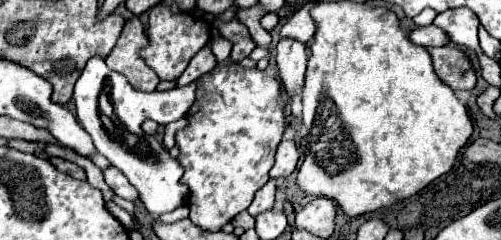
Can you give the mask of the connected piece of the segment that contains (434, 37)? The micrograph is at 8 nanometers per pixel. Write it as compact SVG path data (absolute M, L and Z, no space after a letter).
M434 24L424 26L424 28L414 28L414 30L410 30L410 32L408 32L408 38L410 38L410 42L414 42L414 44L418 44L418 46L424 46L424 48L448 44L446 34L444 34L440 28L436 28Z

